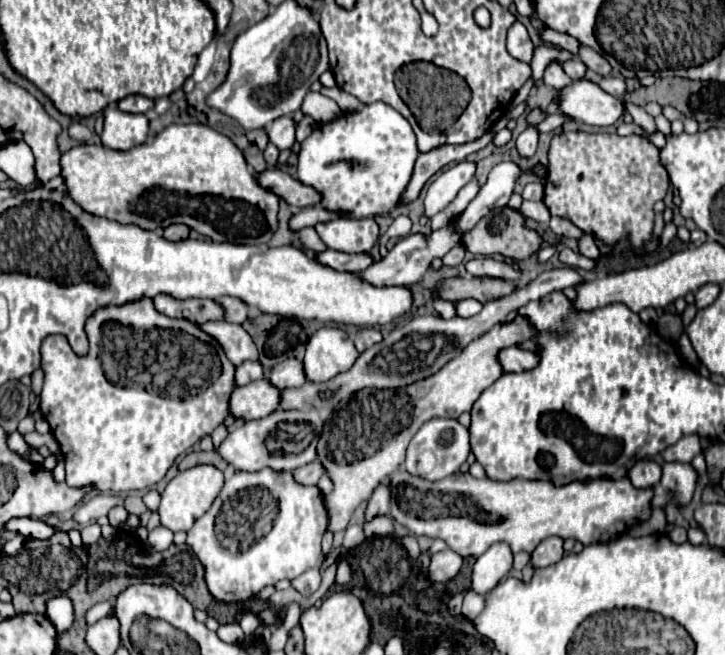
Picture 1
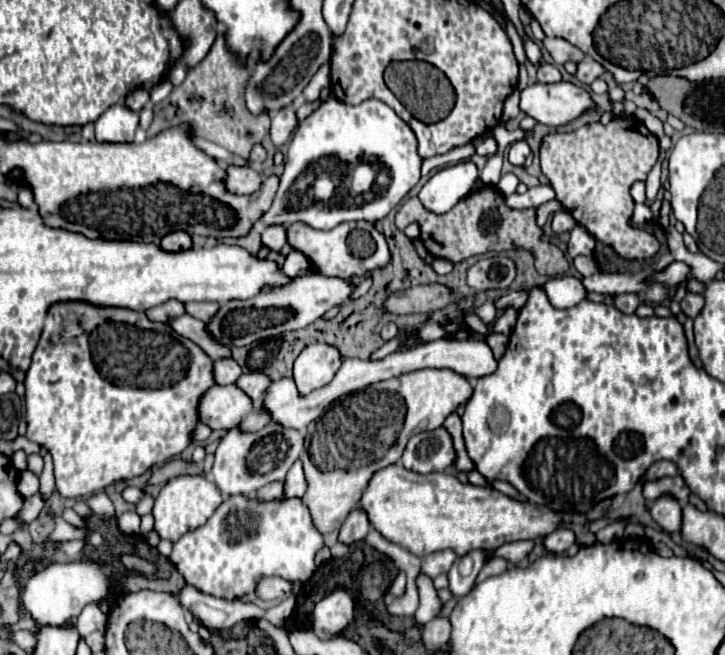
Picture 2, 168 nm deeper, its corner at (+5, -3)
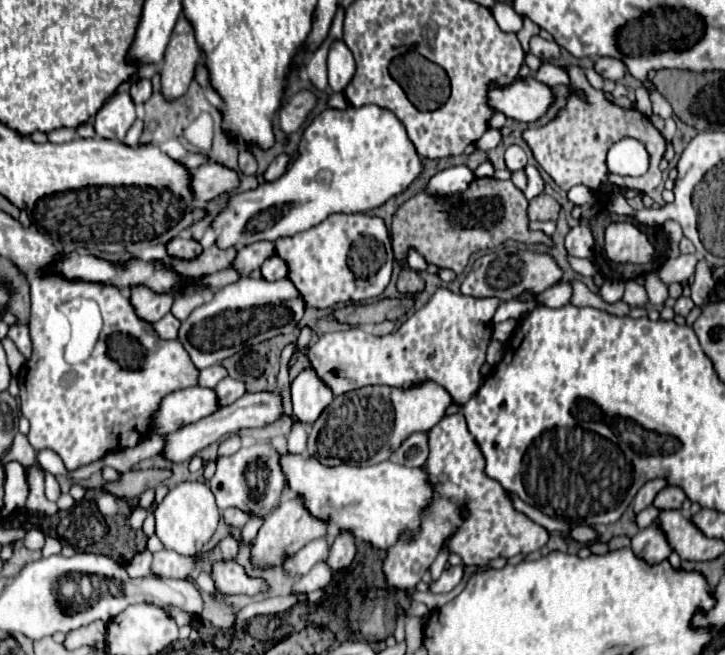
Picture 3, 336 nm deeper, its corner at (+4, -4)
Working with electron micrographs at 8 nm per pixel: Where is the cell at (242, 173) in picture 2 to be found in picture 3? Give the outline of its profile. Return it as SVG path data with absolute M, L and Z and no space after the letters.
M201 164L191 170L191 192L199 202L217 198L219 194L233 190L237 186L237 174L221 164Z

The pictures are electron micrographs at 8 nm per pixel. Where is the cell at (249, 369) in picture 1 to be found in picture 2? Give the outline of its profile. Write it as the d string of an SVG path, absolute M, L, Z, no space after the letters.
M234 359L214 361L214 379L216 379L218 385L236 383L240 375L242 375L242 367Z

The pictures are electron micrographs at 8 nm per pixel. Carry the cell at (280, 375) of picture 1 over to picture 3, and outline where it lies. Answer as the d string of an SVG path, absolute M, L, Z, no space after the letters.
M223 378L213 390L217 396L217 406L229 406L235 400L239 400L245 392L243 384L239 384L239 380L231 380L231 378Z

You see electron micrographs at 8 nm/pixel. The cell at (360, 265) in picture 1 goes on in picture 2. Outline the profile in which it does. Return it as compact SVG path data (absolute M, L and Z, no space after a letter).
M290 251L286 257L286 263L282 265L282 271L290 277L302 277L302 275L316 275L312 261L300 253L300 251Z

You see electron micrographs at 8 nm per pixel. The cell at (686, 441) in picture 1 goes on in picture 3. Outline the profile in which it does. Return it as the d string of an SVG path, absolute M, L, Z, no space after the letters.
M659 478L659 480L649 480L649 482L637 492L637 496L635 496L635 500L633 500L633 510L635 510L635 514L639 514L639 512L645 510L647 506L651 506L653 500L655 500L655 496L659 494L659 490L663 490L665 486L667 486L667 480L663 480L663 478Z

